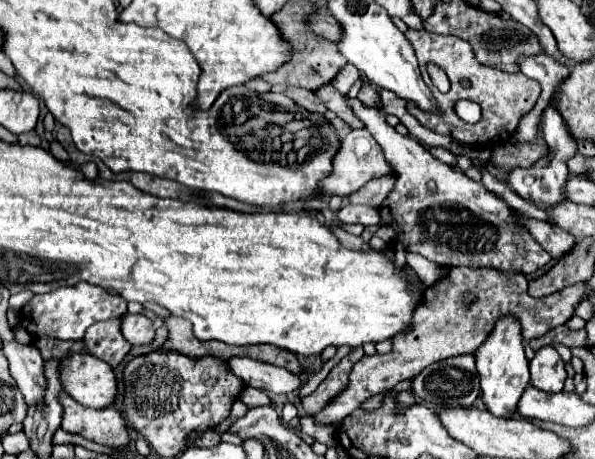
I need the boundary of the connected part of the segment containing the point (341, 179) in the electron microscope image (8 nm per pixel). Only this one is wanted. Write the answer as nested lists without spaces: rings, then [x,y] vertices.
[[[365,127],[353,129],[353,131],[343,135],[341,149],[335,155],[333,167],[335,167],[335,171],[319,183],[321,191],[325,191],[329,197],[331,195],[345,195],[347,197],[347,195],[359,191],[371,179],[377,179],[377,177],[383,177],[383,175],[393,175],[393,167],[385,161],[381,147],[377,145],[377,141],[371,137],[371,133]]]

